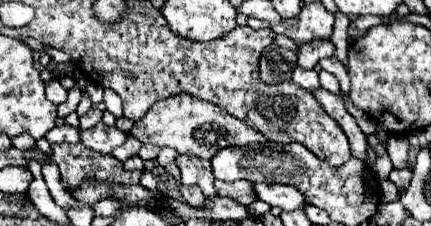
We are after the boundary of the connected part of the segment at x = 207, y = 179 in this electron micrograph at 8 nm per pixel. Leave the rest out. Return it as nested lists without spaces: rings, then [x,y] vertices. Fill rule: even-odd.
[[[179,155],[177,159],[177,167],[181,171],[181,185],[199,185],[203,189],[203,193],[207,195],[207,199],[217,197],[215,187],[213,187],[213,173],[211,173],[211,163],[205,159],[199,159],[195,155]]]

